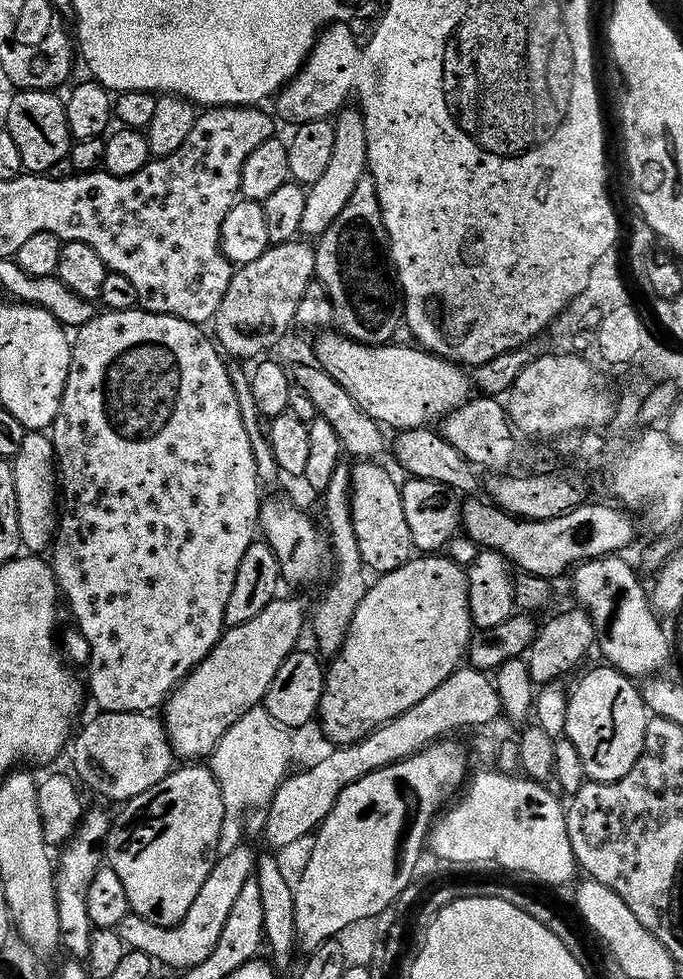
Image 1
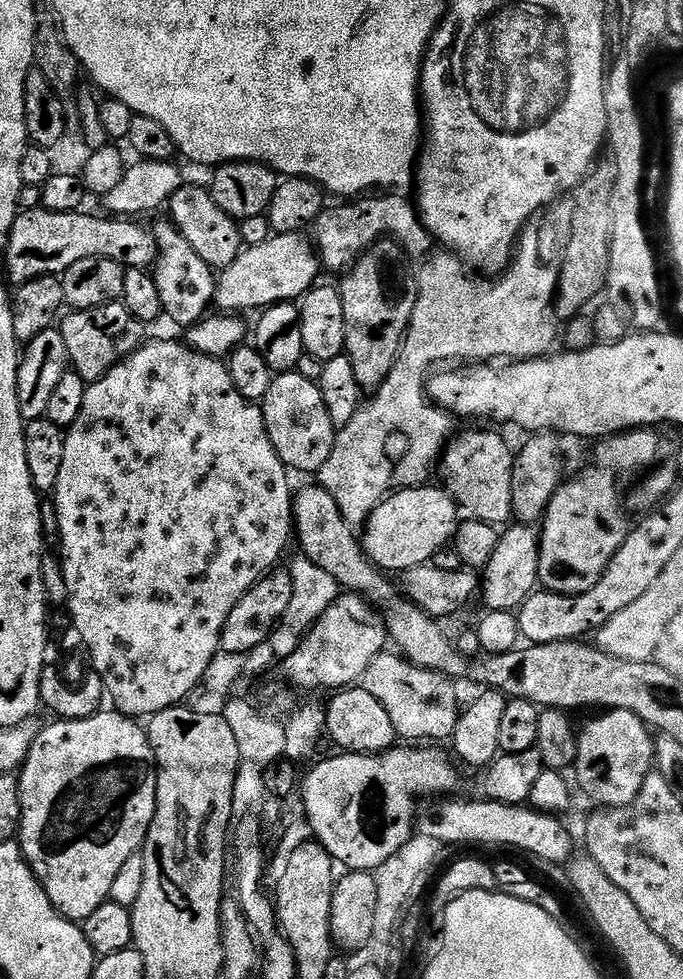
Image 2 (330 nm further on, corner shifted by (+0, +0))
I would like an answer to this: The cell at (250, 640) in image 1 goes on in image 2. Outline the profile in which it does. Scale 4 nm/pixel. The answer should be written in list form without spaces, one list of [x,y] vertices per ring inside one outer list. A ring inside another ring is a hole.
[[[443,487],[402,488],[381,502],[362,528],[365,556],[385,573],[403,574],[435,561],[444,547],[453,543],[458,523],[457,503]]]

